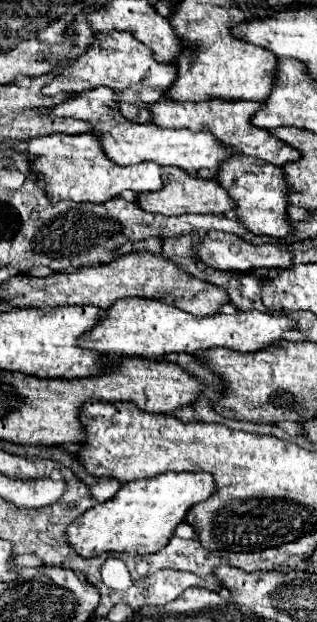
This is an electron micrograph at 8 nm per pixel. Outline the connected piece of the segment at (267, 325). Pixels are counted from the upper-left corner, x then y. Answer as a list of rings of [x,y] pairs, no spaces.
[[[124,298],[112,304],[106,310],[104,318],[90,332],[86,332],[78,340],[78,344],[102,356],[144,356],[150,360],[156,360],[172,352],[194,354],[200,350],[208,350],[212,346],[222,346],[238,352],[256,352],[268,348],[270,342],[280,340],[280,334],[292,330],[292,326],[294,320],[286,316],[264,314],[258,310],[238,310],[236,314],[214,314],[198,318],[160,300]]]

